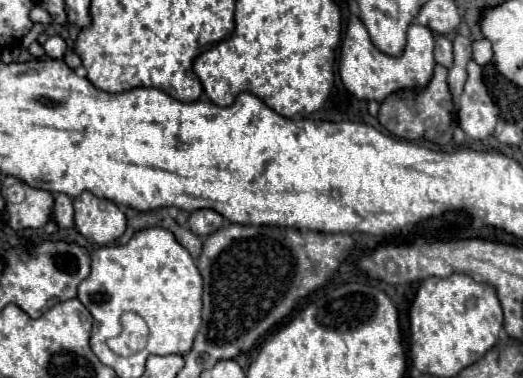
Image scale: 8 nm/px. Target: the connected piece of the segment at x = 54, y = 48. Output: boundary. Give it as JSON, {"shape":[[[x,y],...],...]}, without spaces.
{"shape":[[[51,36],[43,44],[43,48],[45,48],[45,54],[49,58],[63,58],[63,54],[65,54],[65,40],[61,36]]]}

